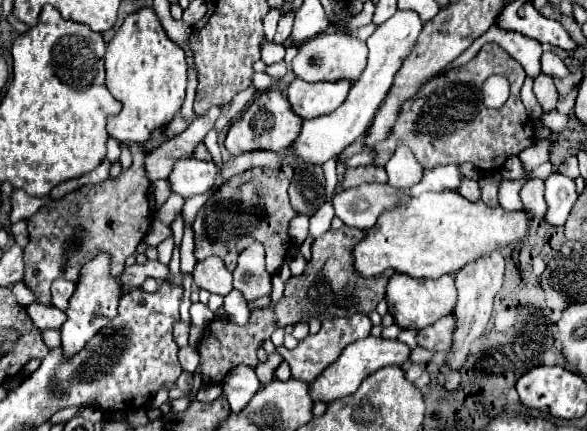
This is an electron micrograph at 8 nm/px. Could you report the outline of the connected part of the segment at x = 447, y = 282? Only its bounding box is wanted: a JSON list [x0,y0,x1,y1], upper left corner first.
[385,274,457,330]

